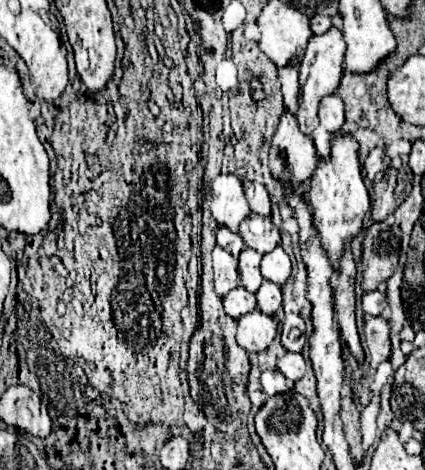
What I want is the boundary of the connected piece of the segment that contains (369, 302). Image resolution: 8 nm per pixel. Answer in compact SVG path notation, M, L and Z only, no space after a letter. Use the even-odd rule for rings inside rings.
M381 290L365 292L363 296L363 312L369 316L381 316L387 306L387 294Z

